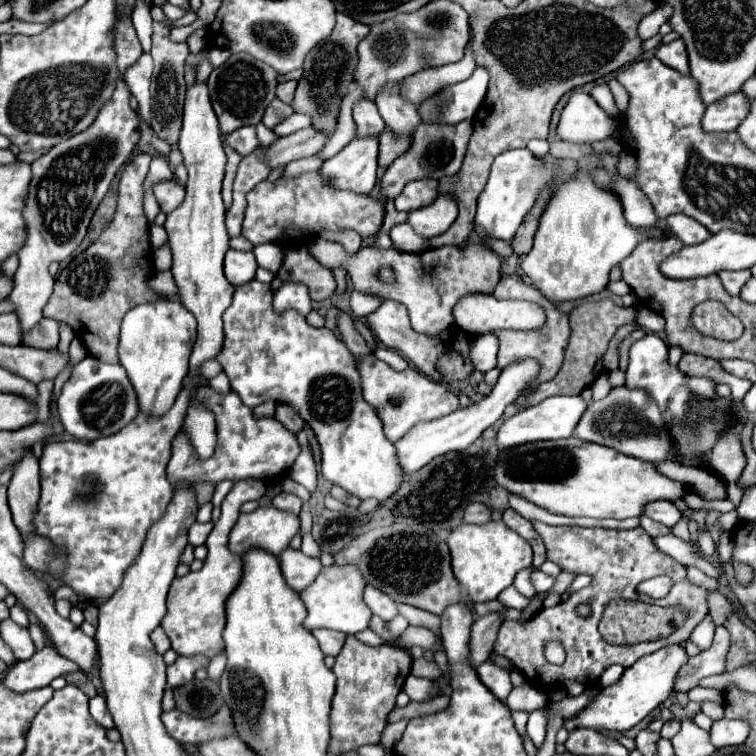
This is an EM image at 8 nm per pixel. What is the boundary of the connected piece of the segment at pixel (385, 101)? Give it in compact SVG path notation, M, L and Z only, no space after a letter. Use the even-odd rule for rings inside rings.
M396 82L384 84L384 88L378 90L376 94L376 106L380 110L380 116L384 118L386 126L394 132L394 138L404 138L414 132L414 128L420 124L418 108L394 92Z

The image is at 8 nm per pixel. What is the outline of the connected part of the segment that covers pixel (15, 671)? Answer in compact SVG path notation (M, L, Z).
M42 648L32 658L12 666L4 676L4 684L14 692L28 692L48 686L54 678L66 676L74 670L78 670L78 666L60 656L54 648Z

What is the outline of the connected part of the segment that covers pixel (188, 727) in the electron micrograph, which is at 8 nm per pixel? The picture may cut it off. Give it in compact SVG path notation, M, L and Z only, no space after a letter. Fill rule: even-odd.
M222 704L218 714L214 714L212 718L194 718L186 716L180 710L172 710L166 712L162 720L168 734L182 744L200 744L234 734L234 718L226 704Z

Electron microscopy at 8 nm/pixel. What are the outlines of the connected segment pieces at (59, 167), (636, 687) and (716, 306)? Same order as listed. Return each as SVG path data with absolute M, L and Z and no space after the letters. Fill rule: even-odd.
M122 6L118 10L118 20L114 26L114 50L116 64L120 70L118 84L112 98L102 106L94 124L56 146L32 162L32 182L30 194L24 210L28 240L18 252L20 266L14 276L14 290L10 300L14 302L14 314L20 320L20 334L30 332L42 318L42 310L52 294L54 278L48 272L50 262L68 258L84 240L90 218L110 188L116 172L130 160L140 140L140 120L138 114L130 108L130 90L124 82L124 72L142 56L140 40L132 26L132 8Z
M666 646L650 656L644 656L634 666L626 668L618 682L602 688L582 712L574 718L564 720L564 728L572 732L574 728L590 728L590 730L610 730L610 732L626 732L636 726L644 716L648 716L660 702L664 702L672 694L672 682L678 668L688 660L688 654L682 646Z
M702 302L694 308L692 322L704 336L714 336L722 340L736 340L742 334L742 322L732 316L720 302Z

